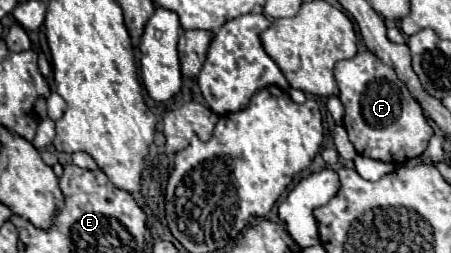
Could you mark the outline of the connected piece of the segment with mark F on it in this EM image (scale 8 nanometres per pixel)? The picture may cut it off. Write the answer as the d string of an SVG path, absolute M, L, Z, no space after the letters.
M364 50L354 58L340 60L334 68L334 76L340 88L338 98L344 104L344 128L358 154L382 162L402 164L420 156L428 148L432 128L422 112L422 106L396 76L394 68L386 66L370 50Z

